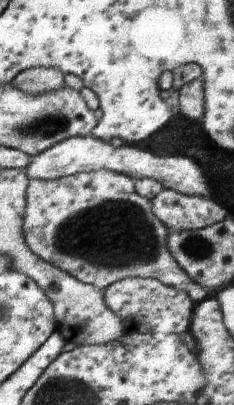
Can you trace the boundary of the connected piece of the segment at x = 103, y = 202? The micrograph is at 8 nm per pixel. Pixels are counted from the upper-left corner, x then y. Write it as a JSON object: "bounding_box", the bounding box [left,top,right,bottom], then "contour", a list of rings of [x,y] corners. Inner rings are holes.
{"bounding_box":[23,169,211,304],"contour":[[[106,169],[92,171],[89,173],[76,173],[70,176],[60,177],[52,180],[29,179],[29,185],[26,191],[26,208],[23,222],[23,235],[28,245],[28,248],[39,256],[42,260],[56,265],[60,270],[71,274],[80,282],[94,285],[98,290],[104,291],[107,286],[110,286],[116,281],[125,278],[144,277],[145,279],[158,279],[166,286],[174,287],[176,290],[184,291],[193,300],[194,304],[198,304],[201,300],[211,295],[211,292],[200,286],[196,281],[193,281],[185,272],[183,268],[176,262],[172,256],[167,245],[167,236],[169,229],[164,226],[154,216],[151,209],[151,201],[146,197],[140,196],[135,189],[133,178],[128,175],[118,174]]]}

